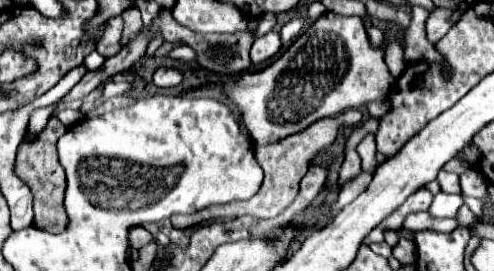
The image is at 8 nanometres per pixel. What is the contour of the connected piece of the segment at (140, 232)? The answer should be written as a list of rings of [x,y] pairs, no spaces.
[[[136,227],[136,229],[132,229],[132,233],[130,233],[130,247],[138,249],[140,245],[148,245],[150,239],[152,239],[152,235],[150,235],[144,227]]]

